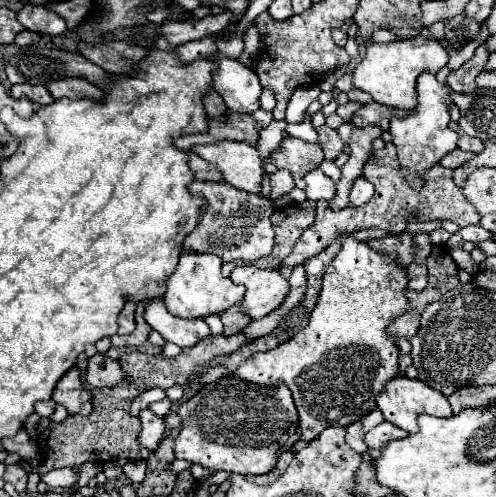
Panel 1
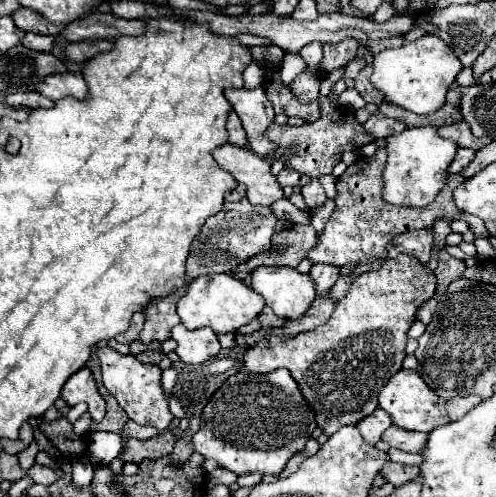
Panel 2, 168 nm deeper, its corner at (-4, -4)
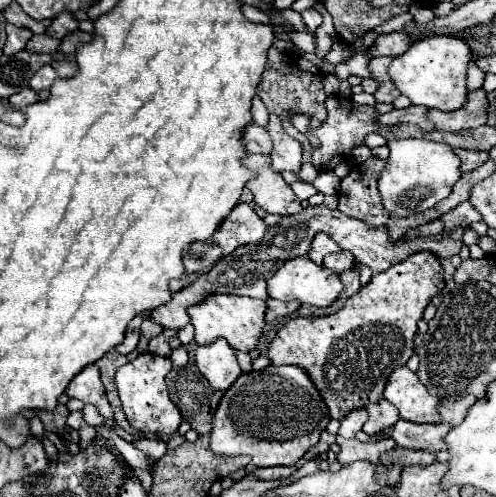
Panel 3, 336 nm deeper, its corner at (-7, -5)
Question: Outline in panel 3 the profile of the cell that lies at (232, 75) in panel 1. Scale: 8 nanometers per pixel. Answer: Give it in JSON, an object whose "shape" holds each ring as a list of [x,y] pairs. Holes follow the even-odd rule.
{"shape":[[[275,113],[269,115],[269,123],[265,129],[273,141],[273,149],[269,153],[271,167],[279,173],[281,171],[297,171],[301,165],[301,153],[303,153],[301,143],[285,133],[281,119]]]}

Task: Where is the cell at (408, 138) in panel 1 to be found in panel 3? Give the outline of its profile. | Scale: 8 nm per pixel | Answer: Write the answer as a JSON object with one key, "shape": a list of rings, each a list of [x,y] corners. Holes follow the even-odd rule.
{"shape":[[[397,139],[389,141],[387,147],[391,149],[391,155],[379,175],[379,193],[385,209],[399,217],[409,217],[431,209],[441,199],[449,197],[453,185],[461,177],[459,157],[449,145],[431,143],[425,139]]]}

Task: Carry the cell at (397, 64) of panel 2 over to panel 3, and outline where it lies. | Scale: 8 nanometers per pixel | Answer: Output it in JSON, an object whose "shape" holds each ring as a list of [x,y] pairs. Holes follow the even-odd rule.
{"shape":[[[433,35],[421,41],[415,41],[407,53],[395,57],[387,69],[391,81],[409,97],[413,105],[425,105],[439,111],[455,111],[463,105],[467,97],[465,77],[467,63],[471,61],[471,49],[465,41],[447,35]]]}

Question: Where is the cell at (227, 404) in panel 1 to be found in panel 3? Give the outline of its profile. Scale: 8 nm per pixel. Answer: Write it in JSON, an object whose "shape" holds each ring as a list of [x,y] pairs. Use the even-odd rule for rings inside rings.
{"shape":[[[295,365],[243,373],[223,395],[213,415],[211,451],[221,457],[249,455],[257,467],[295,465],[317,441],[329,423],[319,391]]]}

